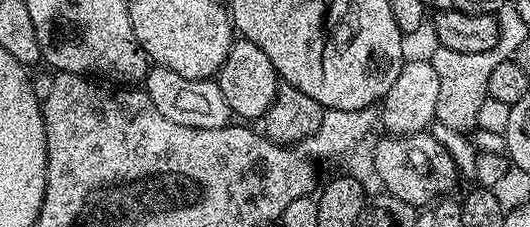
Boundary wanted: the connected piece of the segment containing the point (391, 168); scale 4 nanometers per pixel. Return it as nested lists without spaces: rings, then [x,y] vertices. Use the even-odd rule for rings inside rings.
[[[414,132],[410,136],[383,135],[383,140],[374,148],[374,172],[389,195],[408,202],[419,210],[445,197],[460,180],[458,168],[452,162],[448,150],[436,142],[429,132]]]

